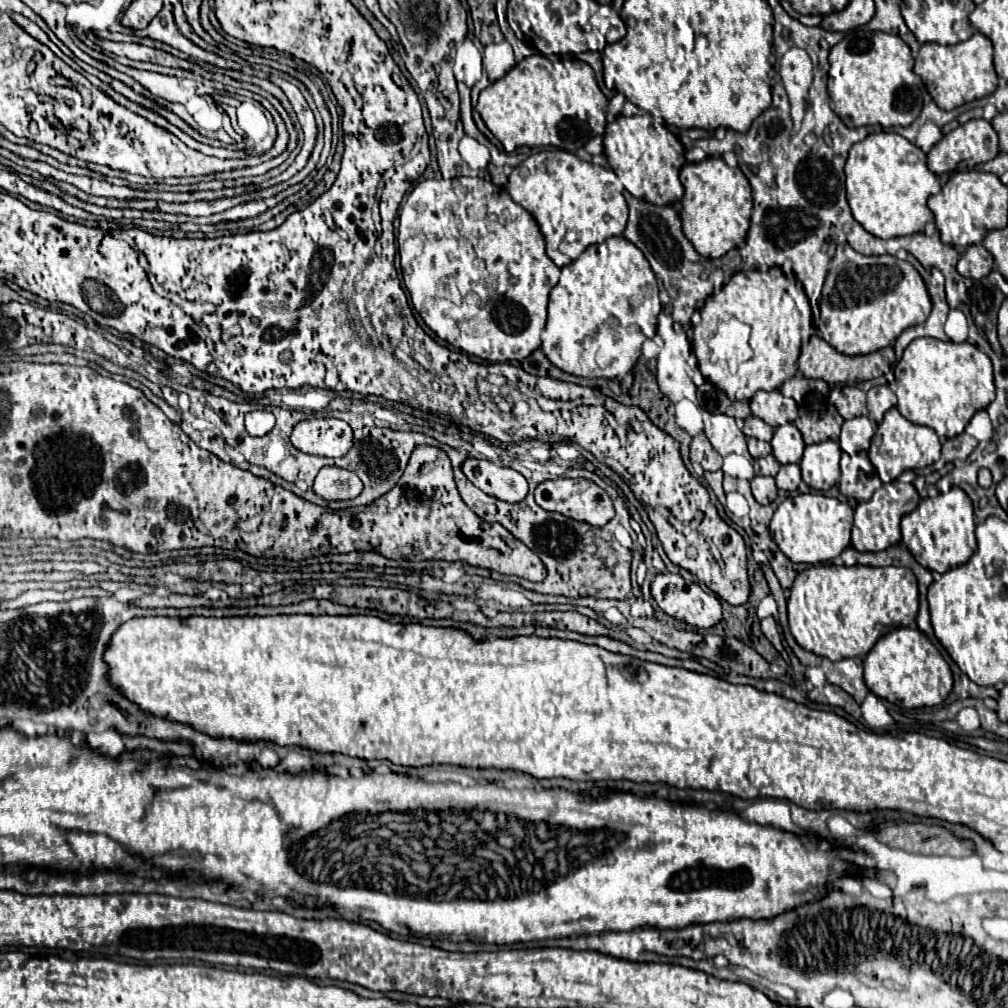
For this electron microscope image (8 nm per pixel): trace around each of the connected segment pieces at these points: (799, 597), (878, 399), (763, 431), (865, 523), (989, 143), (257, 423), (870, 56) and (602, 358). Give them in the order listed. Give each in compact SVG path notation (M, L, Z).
M808 567L798 573L788 597L788 625L796 643L830 661L866 655L888 631L912 625L916 613L918 583L906 567Z
M889 385L872 387L866 395L868 417L876 423L880 423L884 413L896 405L896 395L890 391Z
M750 415L750 417L744 419L742 433L744 433L746 437L756 437L756 439L762 439L762 441L770 441L772 435L774 435L774 429L772 429L768 423L764 423L762 419Z
M894 480L883 484L870 501L862 501L854 509L853 525L851 529L851 545L858 551L882 551L901 540L900 522L904 514L904 506L912 500L919 500L920 496L911 483Z
M970 119L954 131L946 133L928 153L928 167L936 175L946 171L968 171L980 163L988 163L998 155L998 135L986 119Z
M250 411L246 415L246 431L252 437L262 437L274 427L274 415L270 411Z
M854 29L830 49L828 93L834 113L848 125L882 125L908 127L922 109L924 83L914 73L914 57L910 47L898 37L880 31Z
M610 237L600 245L590 245L574 263L562 267L560 281L550 291L548 323L542 331L542 351L550 363L576 377L614 379L634 367L640 357L642 341L654 337L654 323L660 311L662 303L658 297L656 277L642 251L624 237Z

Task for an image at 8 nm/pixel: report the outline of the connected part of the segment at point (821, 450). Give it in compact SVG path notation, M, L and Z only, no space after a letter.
M822 441L806 445L800 461L802 479L806 485L818 491L828 491L840 481L840 445L834 441Z

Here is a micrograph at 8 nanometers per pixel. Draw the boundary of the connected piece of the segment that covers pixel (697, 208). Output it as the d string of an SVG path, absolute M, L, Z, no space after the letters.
M706 157L700 163L686 163L680 169L680 181L684 185L680 211L682 231L702 257L718 259L746 239L752 213L752 189L738 167L728 167L720 157Z

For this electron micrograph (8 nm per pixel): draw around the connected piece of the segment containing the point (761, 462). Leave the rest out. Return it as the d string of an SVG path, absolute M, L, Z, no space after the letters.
M766 455L766 457L760 457L754 461L754 471L756 475L776 475L780 469L780 463L772 457L772 455Z

